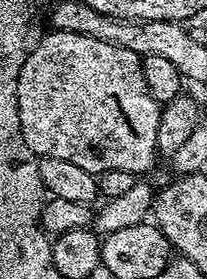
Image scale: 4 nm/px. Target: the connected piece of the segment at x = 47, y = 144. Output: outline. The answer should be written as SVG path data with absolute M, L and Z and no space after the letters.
M52 31L45 34L37 43L35 49L26 57L22 65L22 73L18 77L18 117L24 143L32 150L33 156L49 159L62 157L62 161L70 161L82 169L99 173L106 169L126 169L143 173L155 165L158 160L156 142L158 141L158 121L160 120L161 104L146 89L146 77L142 73L141 56L130 53L130 49L122 49L118 45L110 45L110 41L98 41L98 37L90 37L82 33L62 33Z

